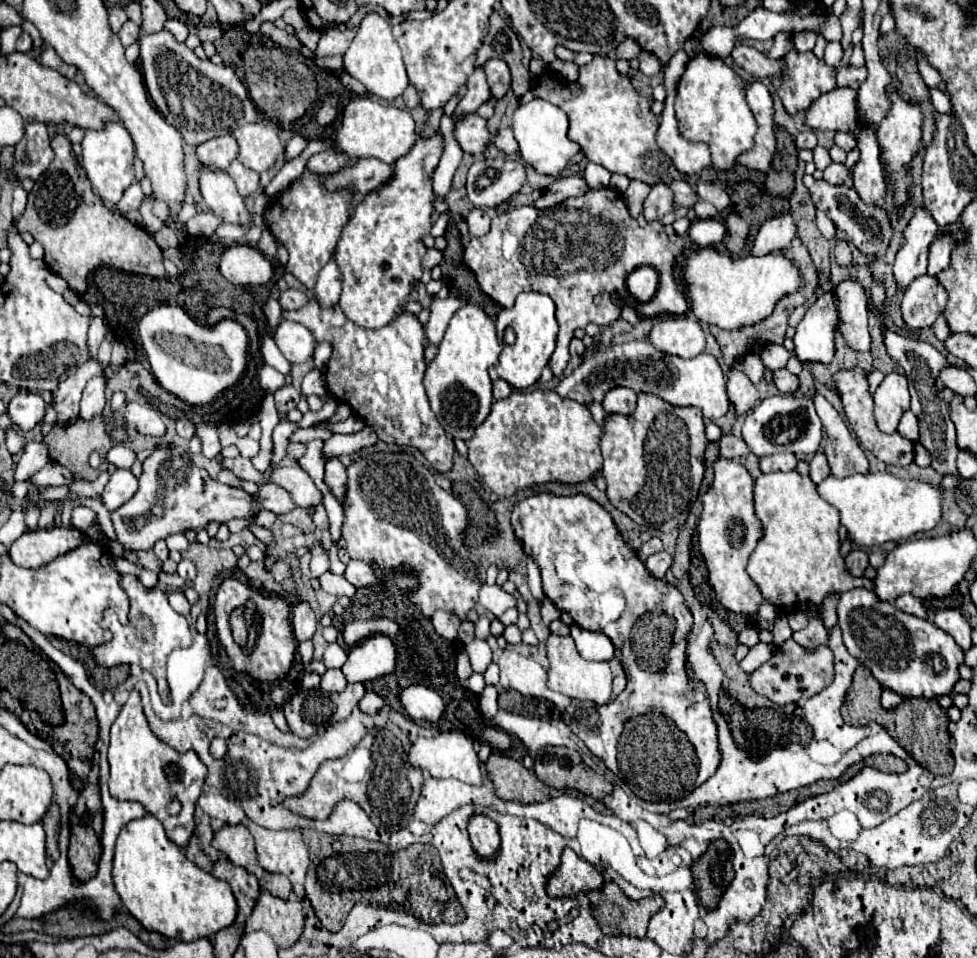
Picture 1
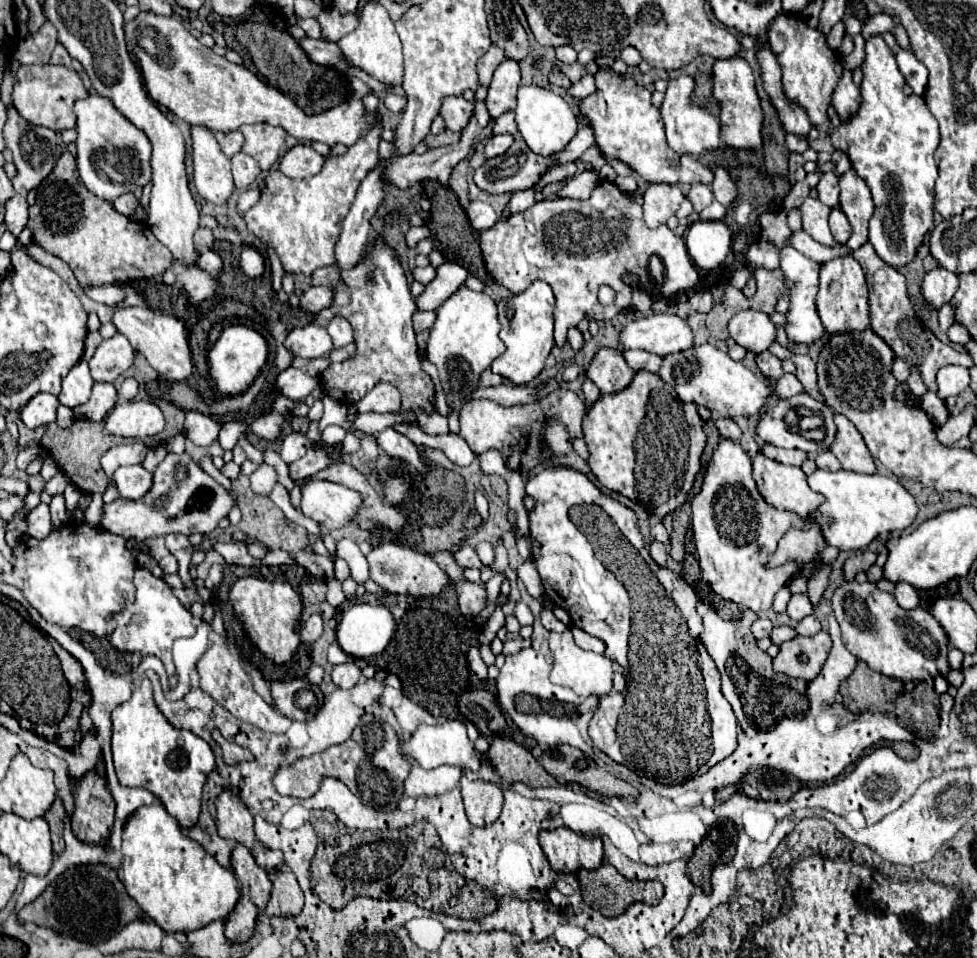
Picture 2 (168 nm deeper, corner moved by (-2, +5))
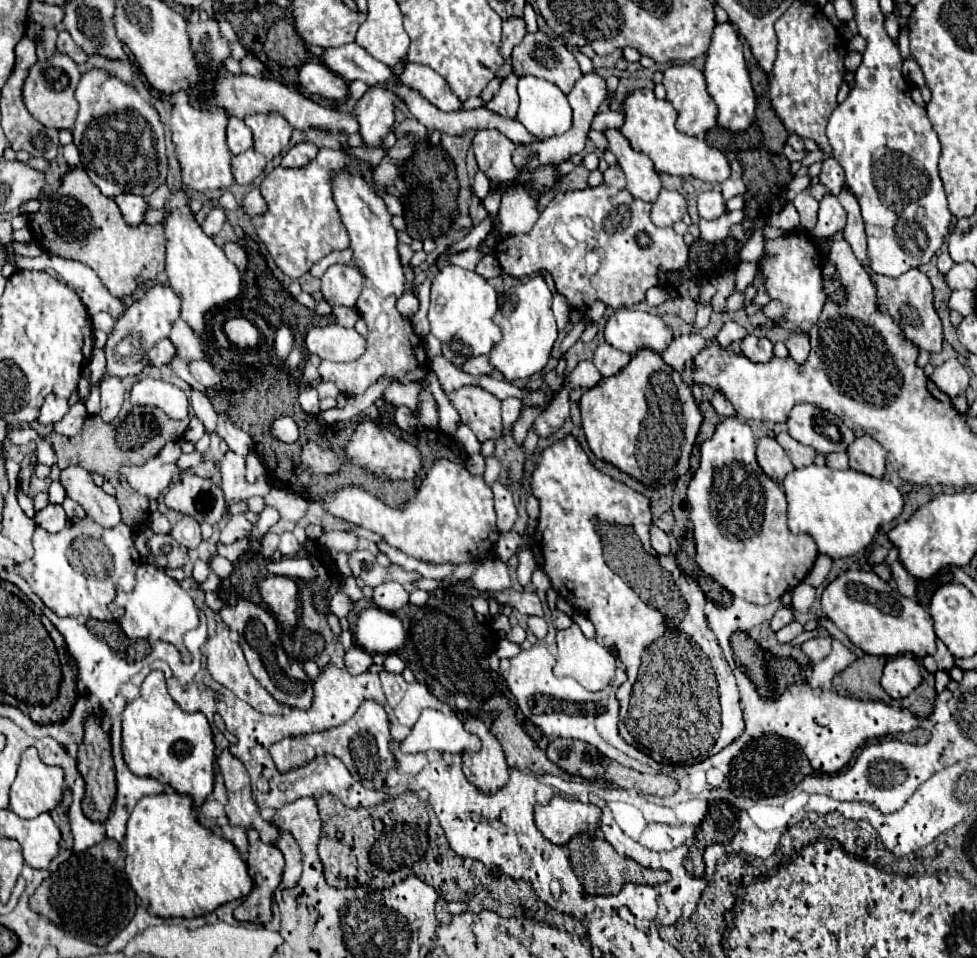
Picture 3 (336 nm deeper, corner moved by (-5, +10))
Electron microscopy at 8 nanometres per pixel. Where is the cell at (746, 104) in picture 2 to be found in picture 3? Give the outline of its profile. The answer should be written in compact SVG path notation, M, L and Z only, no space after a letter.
M717 23L713 31L713 41L707 51L705 61L705 79L707 79L707 91L713 97L713 101L719 107L717 123L733 133L745 131L755 121L755 91L751 87L749 71L743 57L743 45L737 37L737 31L731 23Z

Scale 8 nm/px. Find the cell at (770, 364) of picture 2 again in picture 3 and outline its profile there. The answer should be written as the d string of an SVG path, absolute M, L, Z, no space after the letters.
M747 335L741 343L741 349L743 349L743 355L755 363L767 363L773 359L773 343L765 337Z

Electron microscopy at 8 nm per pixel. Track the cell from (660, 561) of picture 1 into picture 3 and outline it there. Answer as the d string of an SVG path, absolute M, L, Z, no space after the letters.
M651 527L651 545L659 555L667 555L669 553L669 537L667 533L663 533L659 527Z

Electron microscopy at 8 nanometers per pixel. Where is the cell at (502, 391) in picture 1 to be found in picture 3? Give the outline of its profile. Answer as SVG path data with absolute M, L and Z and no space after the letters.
M481 355L481 357L475 357L475 359L467 361L467 363L463 365L463 371L473 373L473 375L491 375L493 365L489 363L489 357L487 357L487 355Z

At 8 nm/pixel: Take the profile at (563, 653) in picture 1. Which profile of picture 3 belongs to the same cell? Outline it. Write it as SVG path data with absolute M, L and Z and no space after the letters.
M575 623L569 629L557 631L557 649L557 665L553 669L557 677L573 677L587 691L601 691L615 677L615 657L595 639L587 639Z

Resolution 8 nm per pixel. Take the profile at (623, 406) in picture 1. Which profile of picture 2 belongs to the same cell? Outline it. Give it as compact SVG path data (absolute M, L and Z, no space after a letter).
M600 348L586 368L586 376L604 394L624 390L634 376L634 370L626 364L618 348Z

